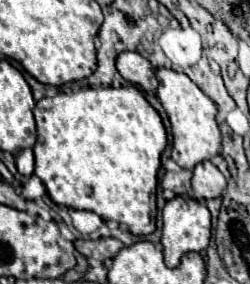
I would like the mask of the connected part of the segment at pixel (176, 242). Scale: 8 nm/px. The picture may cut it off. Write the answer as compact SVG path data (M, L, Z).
M176 196L166 202L164 212L164 262L176 268L186 252L202 252L210 242L210 212L194 198Z

